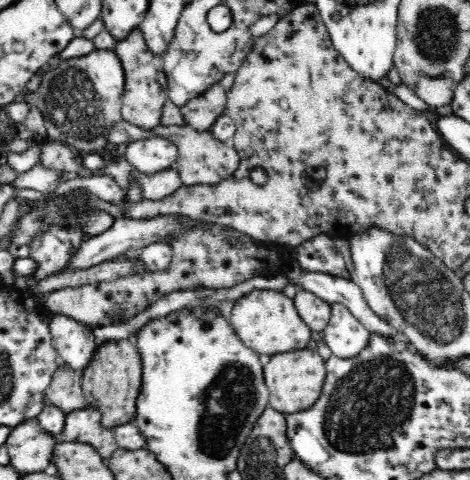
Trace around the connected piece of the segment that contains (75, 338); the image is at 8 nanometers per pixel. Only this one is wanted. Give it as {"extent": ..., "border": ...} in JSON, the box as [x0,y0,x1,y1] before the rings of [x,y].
{"extent":[49,314,98,370],"border":[[[53,314],[49,329],[61,363],[75,370],[84,370],[90,365],[98,347],[90,326]]]}

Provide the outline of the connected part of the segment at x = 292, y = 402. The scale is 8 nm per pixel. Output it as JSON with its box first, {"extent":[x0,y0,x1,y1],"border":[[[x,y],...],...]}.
{"extent":[264,347,325,414],"border":[[[306,347],[270,356],[264,366],[265,384],[270,392],[269,407],[284,414],[313,407],[316,400],[320,398],[325,378],[325,361],[316,350]]]}

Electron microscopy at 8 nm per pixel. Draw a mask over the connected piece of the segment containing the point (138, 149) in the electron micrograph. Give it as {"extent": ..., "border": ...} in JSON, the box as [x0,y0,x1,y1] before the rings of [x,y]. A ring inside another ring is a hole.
{"extent":[124,136,178,174],"border":[[[150,136],[127,143],[124,159],[142,174],[154,174],[174,166],[178,147],[165,137]]]}

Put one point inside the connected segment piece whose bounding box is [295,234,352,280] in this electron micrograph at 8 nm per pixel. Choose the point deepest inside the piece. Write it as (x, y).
(319, 254)

